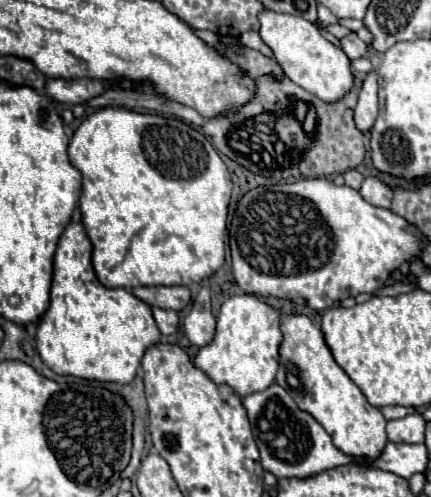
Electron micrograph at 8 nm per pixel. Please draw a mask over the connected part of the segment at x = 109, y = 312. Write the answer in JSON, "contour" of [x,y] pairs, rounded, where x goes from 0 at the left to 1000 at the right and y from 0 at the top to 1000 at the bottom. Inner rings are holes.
{"contour":[[[165,447],[128,507],[118,612],[86,652],[95,724],[142,757],[295,773],[313,761],[336,704],[374,684],[350,620],[290,579],[244,579],[211,535],[216,495],[183,447]]]}

